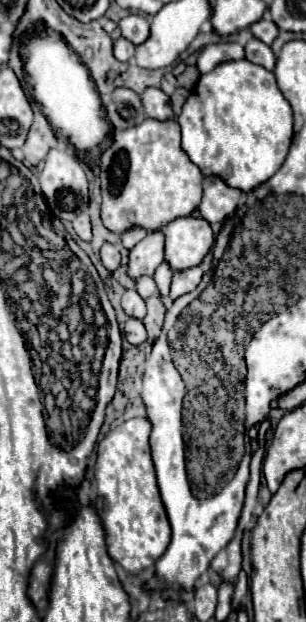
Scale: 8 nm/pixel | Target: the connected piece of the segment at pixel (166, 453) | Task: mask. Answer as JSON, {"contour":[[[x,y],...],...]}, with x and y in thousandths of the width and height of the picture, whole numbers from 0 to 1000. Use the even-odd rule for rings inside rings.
{"contour":[[[748,355],[735,362],[739,363],[732,363],[729,367],[732,367],[732,370],[739,370],[745,373],[729,373],[729,375],[732,376],[748,375],[748,378],[742,379],[745,383],[719,383],[719,379],[709,379],[703,383],[703,389],[699,389],[699,394],[693,397],[693,405],[696,405],[693,429],[667,441],[654,458],[634,468],[611,471],[611,473],[592,476],[592,479],[582,479],[578,482],[572,482],[565,486],[562,492],[546,498],[546,502],[539,505],[536,519],[533,519],[533,523],[539,523],[539,524],[533,524],[533,547],[513,547],[513,550],[507,550],[507,553],[500,553],[500,563],[493,563],[493,572],[487,572],[487,576],[480,576],[480,582],[474,582],[474,601],[467,601],[467,627],[461,627],[461,640],[467,640],[467,646],[474,646],[474,653],[480,653],[480,672],[487,672],[487,675],[493,675],[493,682],[500,682],[500,695],[493,695],[493,736],[500,736],[500,746],[507,746],[507,759],[513,759],[513,778],[520,778],[520,791],[526,791],[526,804],[533,804],[533,810],[539,810],[539,820],[546,820],[546,833],[552,833],[552,842],[559,842],[559,852],[565,852],[565,862],[559,862],[559,875],[552,875],[552,878],[598,878],[598,897],[520,897],[520,900],[513,900],[513,920],[507,920],[507,926],[500,926],[500,929],[493,929],[493,932],[487,932],[487,936],[480,936],[480,945],[546,945],[546,942],[559,942],[559,939],[585,939],[585,942],[592,942],[592,945],[605,945],[605,949],[631,949],[631,942],[637,942],[637,932],[644,932],[644,929],[650,929],[650,926],[657,926],[657,923],[663,923],[663,920],[670,920],[670,916],[676,916],[676,913],[683,913],[683,904],[690,904],[690,900],[696,900],[696,897],[703,897],[703,894],[709,894],[709,887],[716,887],[716,884],[729,884],[729,881],[735,881],[735,878],[742,878],[742,875],[748,875],[748,868],[755,868],[755,865],[761,865],[761,859],[768,859],[768,849],[775,849],[775,836],[781,836],[781,826],[788,826],[788,817],[794,817],[794,801],[801,801],[801,778],[810,777],[814,768],[817,768],[814,751],[817,751],[817,741],[820,741],[820,735],[824,735],[820,706],[810,703],[810,699],[801,699],[801,732],[794,733],[794,738],[781,744],[781,752],[775,752],[775,762],[768,762],[768,765],[761,765],[761,772],[755,772],[755,775],[748,775],[748,778],[742,778],[742,781],[735,781],[735,785],[722,785],[722,791],[709,791],[709,794],[624,794],[624,781],[618,781],[618,772],[611,772],[611,756],[605,756],[605,714],[598,714],[598,678],[592,678],[592,646],[598,646],[598,637],[605,637],[605,617],[598,617],[598,611],[592,611],[592,605],[585,605],[585,598],[578,598],[578,595],[572,595],[572,588],[565,588],[565,582],[559,582],[559,559],[552,559],[552,550],[546,550],[546,543],[539,543],[539,534],[546,534],[546,531],[552,531],[552,527],[559,527],[559,524],[575,521],[582,510],[588,508],[592,502],[631,482],[647,479],[650,474],[657,473],[657,469],[690,453],[690,449],[699,444],[703,429],[709,428],[716,418],[725,415],[729,407],[735,405],[735,402],[742,400],[742,397],[748,394],[748,386],[752,386],[752,379],[755,379],[755,368],[761,365],[755,362],[768,362],[768,360],[755,355]]]}

